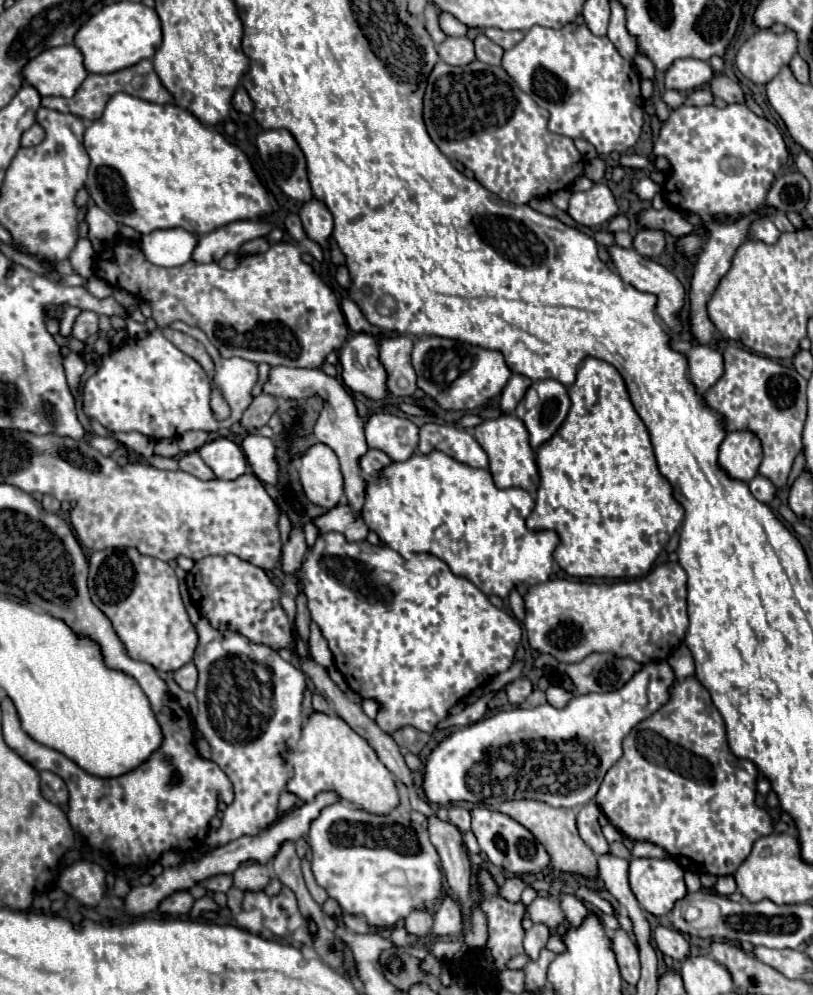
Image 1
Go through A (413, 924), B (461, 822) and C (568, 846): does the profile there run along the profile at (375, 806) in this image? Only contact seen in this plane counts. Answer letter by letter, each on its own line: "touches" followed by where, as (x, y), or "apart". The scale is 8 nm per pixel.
A: apart
B: apart
C: apart

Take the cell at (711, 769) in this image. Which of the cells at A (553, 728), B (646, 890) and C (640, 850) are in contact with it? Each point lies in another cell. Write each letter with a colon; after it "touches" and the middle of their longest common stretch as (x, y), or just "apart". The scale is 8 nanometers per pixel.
A: touches (628, 734)
B: touches (677, 862)
C: touches (655, 844)

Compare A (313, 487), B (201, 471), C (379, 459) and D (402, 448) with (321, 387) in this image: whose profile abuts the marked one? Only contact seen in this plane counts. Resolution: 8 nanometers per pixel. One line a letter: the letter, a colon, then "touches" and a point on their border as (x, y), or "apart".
A: touches (338, 463)
B: apart
C: touches (360, 466)
D: touches (364, 434)

